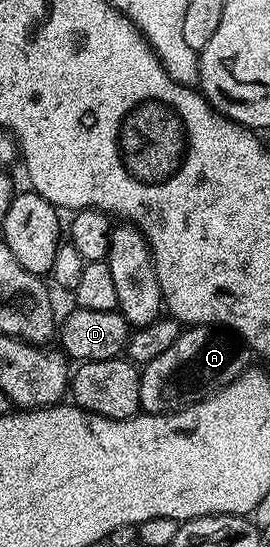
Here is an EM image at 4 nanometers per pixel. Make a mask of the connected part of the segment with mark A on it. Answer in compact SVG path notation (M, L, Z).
M195 324L184 329L175 343L170 344L153 360L146 362L139 375L139 405L149 414L169 414L183 410L216 394L248 369L252 351L238 334L211 324Z

